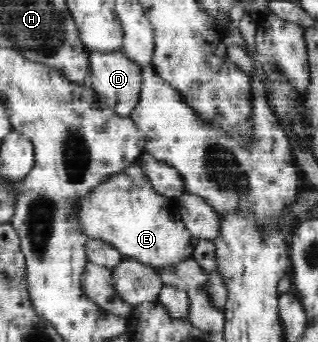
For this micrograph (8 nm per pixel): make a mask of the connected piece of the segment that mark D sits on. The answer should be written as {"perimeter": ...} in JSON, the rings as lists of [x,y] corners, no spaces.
{"perimeter":[[[121,49],[113,51],[89,51],[87,80],[102,107],[109,108],[118,116],[128,118],[139,99],[141,67],[130,60]]]}

